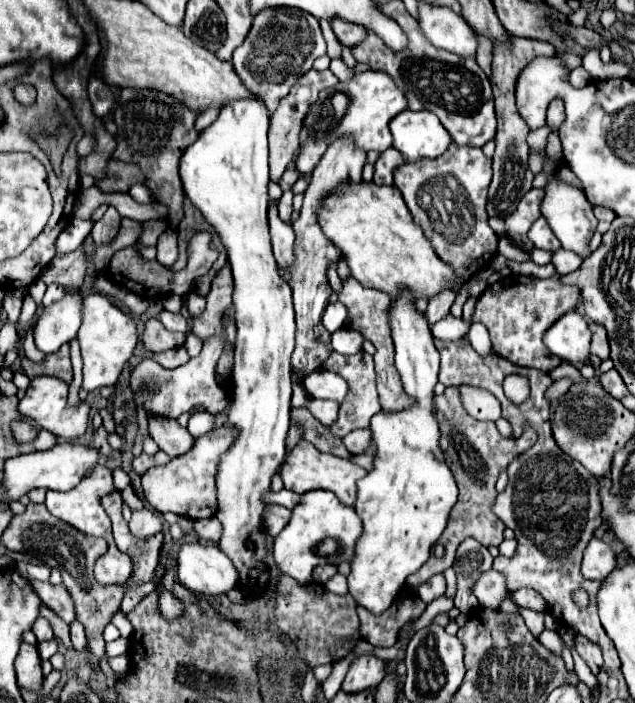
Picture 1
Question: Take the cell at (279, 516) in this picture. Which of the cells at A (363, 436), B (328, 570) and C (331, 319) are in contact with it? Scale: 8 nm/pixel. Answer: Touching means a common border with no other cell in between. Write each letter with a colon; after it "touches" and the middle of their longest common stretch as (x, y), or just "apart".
A: apart
B: apart
C: apart

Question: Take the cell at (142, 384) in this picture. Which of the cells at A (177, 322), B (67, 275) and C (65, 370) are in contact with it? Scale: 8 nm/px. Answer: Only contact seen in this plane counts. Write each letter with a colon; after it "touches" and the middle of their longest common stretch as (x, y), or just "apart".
A: apart
B: apart
C: apart

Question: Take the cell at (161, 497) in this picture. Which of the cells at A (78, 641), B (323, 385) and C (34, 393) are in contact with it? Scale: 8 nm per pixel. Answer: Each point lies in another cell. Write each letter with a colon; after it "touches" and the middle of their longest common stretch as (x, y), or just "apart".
A: apart
B: apart
C: apart

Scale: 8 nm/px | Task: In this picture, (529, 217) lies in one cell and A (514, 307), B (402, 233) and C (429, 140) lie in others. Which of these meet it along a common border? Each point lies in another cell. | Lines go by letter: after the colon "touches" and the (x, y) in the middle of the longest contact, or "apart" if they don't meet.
A: apart
B: apart
C: apart

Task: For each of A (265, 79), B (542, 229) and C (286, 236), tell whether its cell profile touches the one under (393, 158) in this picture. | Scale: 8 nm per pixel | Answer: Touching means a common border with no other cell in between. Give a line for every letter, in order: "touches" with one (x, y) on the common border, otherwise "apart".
A: apart
B: apart
C: apart

